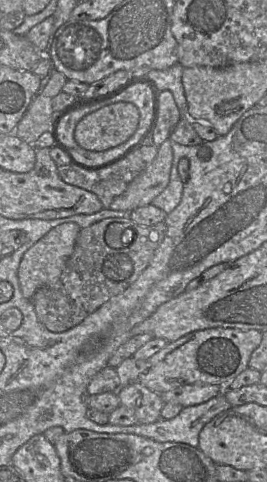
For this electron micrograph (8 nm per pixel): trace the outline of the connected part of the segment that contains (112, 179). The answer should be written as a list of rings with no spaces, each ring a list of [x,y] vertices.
[[[142,142],[128,149],[115,163],[107,167],[89,170],[68,164],[58,167],[58,174],[64,182],[94,193],[102,206],[109,209],[113,199],[126,190],[129,183],[155,159],[157,152],[156,145],[151,142]]]

